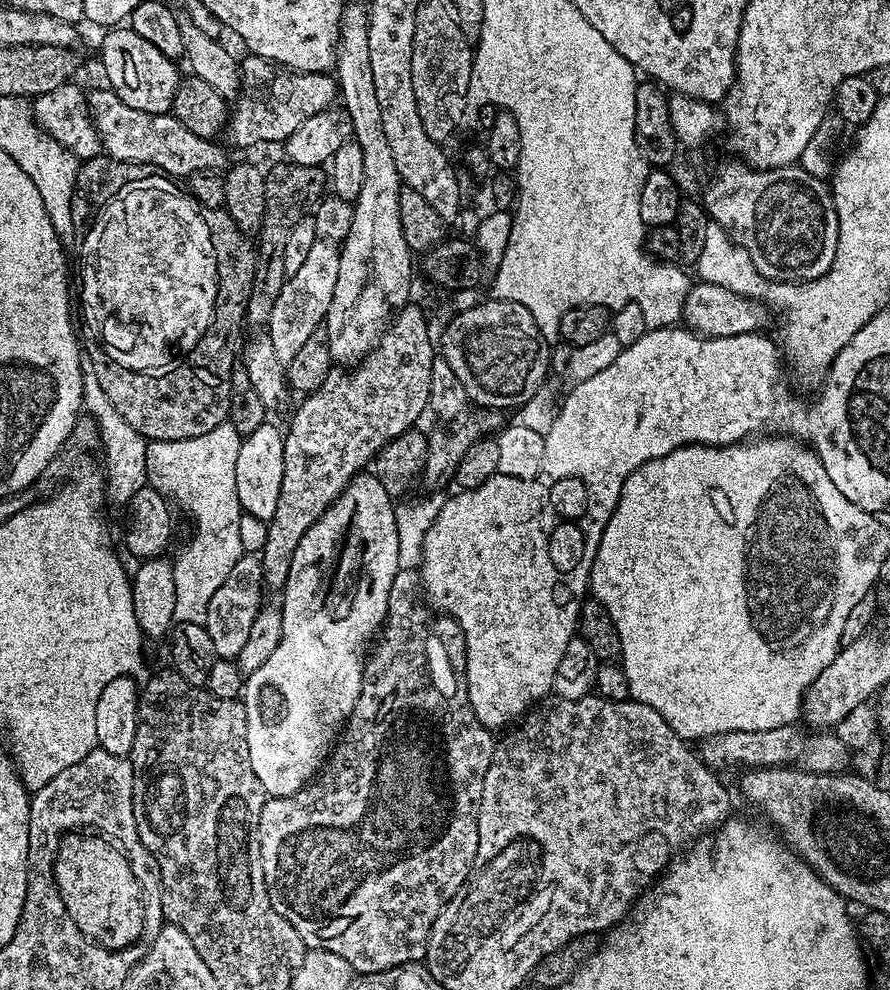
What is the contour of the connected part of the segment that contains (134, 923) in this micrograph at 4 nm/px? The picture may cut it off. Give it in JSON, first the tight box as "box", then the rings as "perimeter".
{"box":[55,833,146,951],"perimeter":[[[68,833],[61,839],[55,856],[55,882],[67,913],[85,937],[112,951],[119,951],[137,943],[143,937],[141,934],[146,920],[144,906],[141,902],[140,884],[131,862],[126,860],[125,856],[123,851],[115,849],[105,837],[72,833]]]}

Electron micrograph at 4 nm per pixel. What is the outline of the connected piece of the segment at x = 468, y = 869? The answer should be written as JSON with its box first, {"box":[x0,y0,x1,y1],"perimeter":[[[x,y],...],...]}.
{"box":[256,604,494,974],"perimeter":[[[396,604],[388,609],[379,640],[374,651],[367,657],[358,702],[324,767],[302,790],[289,796],[265,799],[260,826],[256,829],[256,838],[260,841],[262,874],[266,890],[270,894],[270,906],[274,906],[274,910],[282,914],[282,918],[286,918],[286,922],[290,922],[294,930],[298,930],[309,949],[321,948],[346,958],[356,974],[412,966],[417,963],[415,960],[423,961],[427,957],[428,939],[438,914],[472,873],[472,864],[478,854],[478,810],[482,802],[482,786],[486,782],[486,770],[490,770],[494,747],[493,733],[484,727],[484,723],[468,704],[468,693],[458,679],[457,669],[456,672],[452,669],[452,660],[448,657],[446,645],[437,646],[436,668],[432,668],[432,660],[428,657],[428,632],[424,628],[416,628],[416,616],[410,605]]]}

